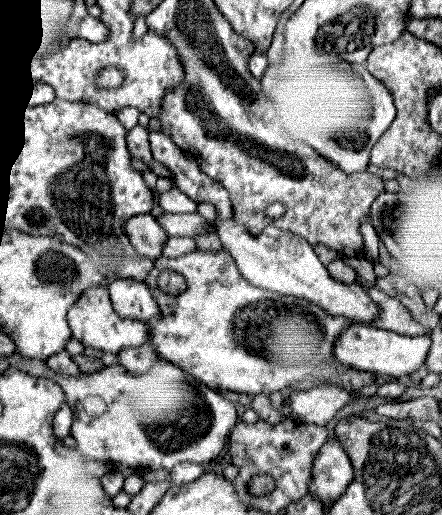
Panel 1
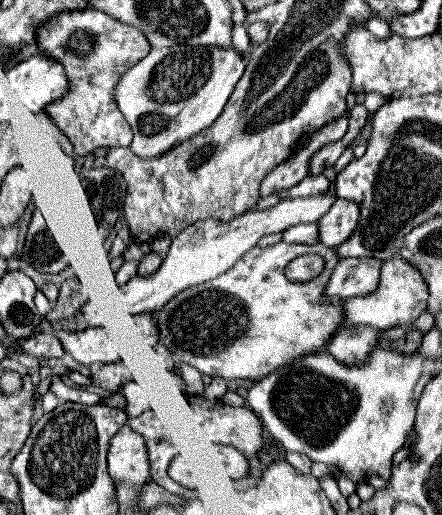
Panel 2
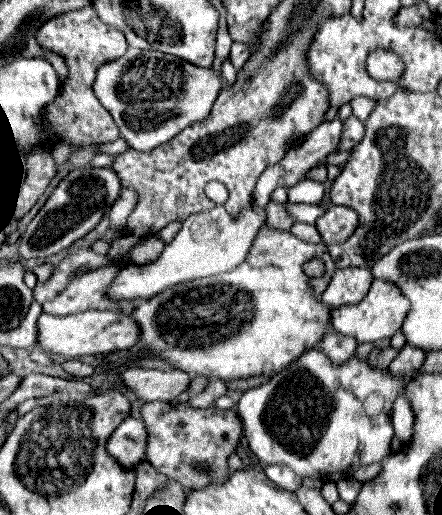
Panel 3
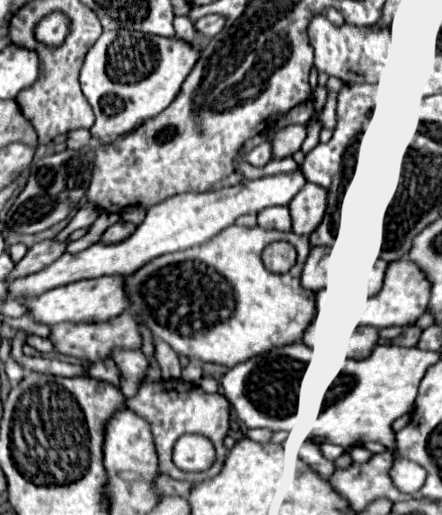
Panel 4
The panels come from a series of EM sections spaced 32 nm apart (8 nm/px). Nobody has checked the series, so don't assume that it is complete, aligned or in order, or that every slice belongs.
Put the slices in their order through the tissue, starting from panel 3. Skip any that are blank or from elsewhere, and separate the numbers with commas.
3, 1, 2, 4

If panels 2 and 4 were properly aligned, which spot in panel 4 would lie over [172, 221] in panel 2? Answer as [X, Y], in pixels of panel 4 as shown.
[148, 192]

